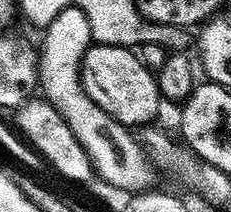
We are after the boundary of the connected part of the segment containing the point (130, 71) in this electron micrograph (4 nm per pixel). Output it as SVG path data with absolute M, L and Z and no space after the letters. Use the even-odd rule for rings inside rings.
M91 46L82 62L82 85L88 97L92 97L92 101L104 109L104 113L131 129L150 125L145 123L152 122L158 110L164 106L155 72L144 69L129 47Z

